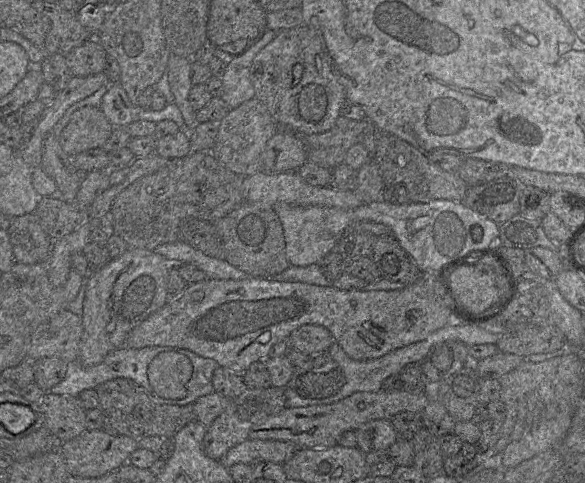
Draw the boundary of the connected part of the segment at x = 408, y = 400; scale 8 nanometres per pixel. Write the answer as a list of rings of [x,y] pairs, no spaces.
[[[423,390],[356,392],[332,404],[286,408],[251,429],[249,439],[291,442],[300,449],[333,447],[338,445],[339,438],[346,431],[356,431],[374,420],[391,420],[403,412],[421,412],[428,402]]]

